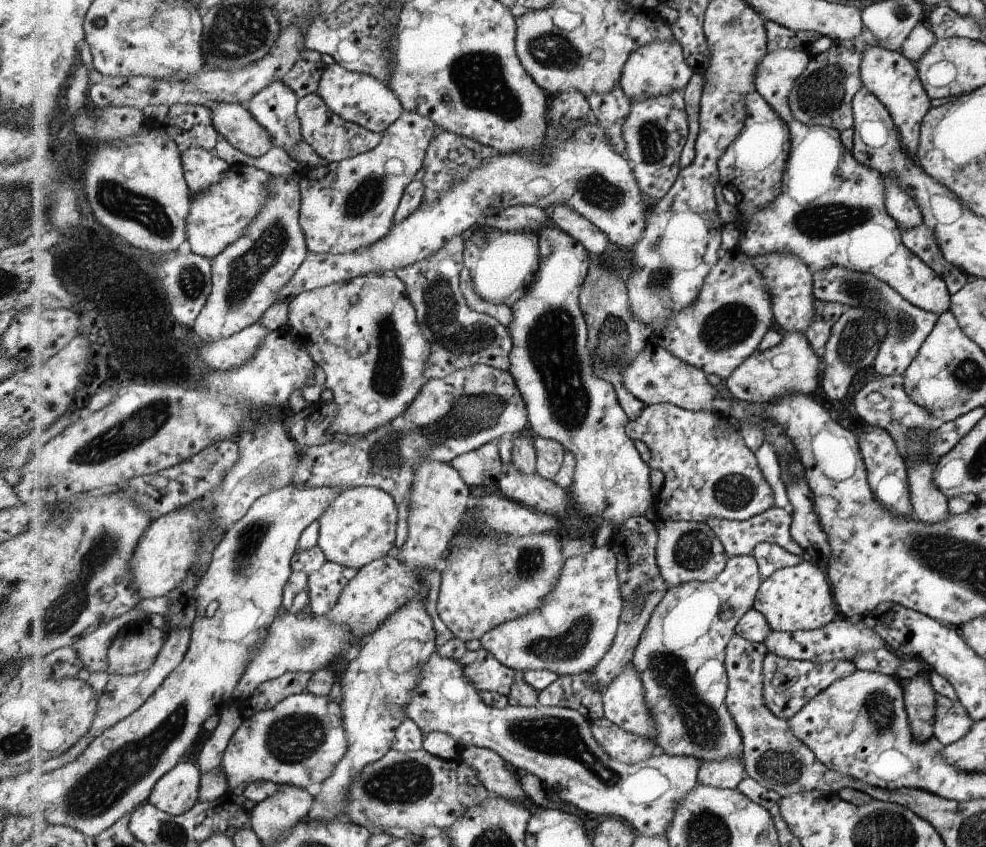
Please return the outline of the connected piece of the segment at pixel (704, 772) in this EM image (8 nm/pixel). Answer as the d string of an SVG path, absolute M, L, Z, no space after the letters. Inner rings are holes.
M742 758L703 761L698 779L701 785L733 790L746 778L745 772Z

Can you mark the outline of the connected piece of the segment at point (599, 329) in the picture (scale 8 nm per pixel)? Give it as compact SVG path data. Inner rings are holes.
M596 260L590 266L588 277L582 286L580 305L588 326L587 348L593 359L595 376L615 387L621 406L630 420L635 420L642 415L646 404L631 392L625 382L625 372L647 344L655 340L654 326L634 317L625 280L617 271L603 268Z

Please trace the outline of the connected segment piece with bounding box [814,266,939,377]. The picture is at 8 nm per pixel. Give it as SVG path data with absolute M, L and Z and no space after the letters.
M842 266L820 270L814 274L814 290L817 300L841 303L848 308L869 309L876 311L884 321L885 334L877 349L874 368L881 377L901 376L914 360L920 346L928 338L928 334L939 316L917 308L907 302L888 283L881 281L873 273L862 273Z

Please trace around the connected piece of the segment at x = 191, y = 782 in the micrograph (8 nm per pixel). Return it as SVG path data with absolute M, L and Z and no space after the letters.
M183 761L156 784L149 802L172 815L185 814L200 800L201 779L197 762Z

